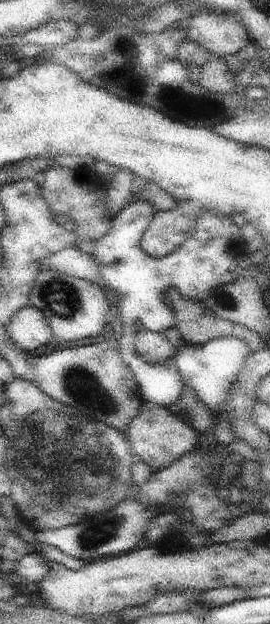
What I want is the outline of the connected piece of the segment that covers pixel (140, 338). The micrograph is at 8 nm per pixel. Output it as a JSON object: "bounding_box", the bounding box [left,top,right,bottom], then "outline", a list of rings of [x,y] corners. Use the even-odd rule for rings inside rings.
{"bounding_box":[134,329,178,363],"outline":[[[143,329],[134,335],[135,347],[139,358],[148,363],[166,363],[175,359],[178,349],[163,335]]]}

